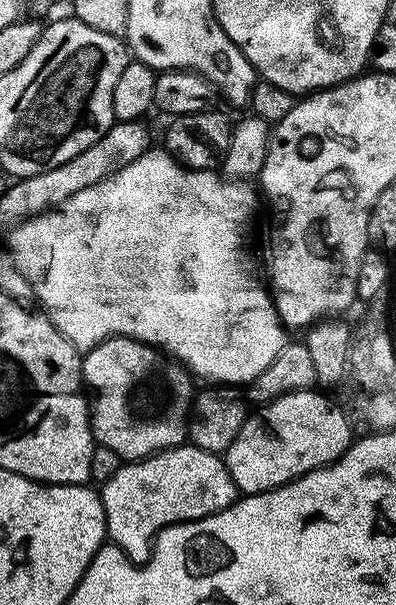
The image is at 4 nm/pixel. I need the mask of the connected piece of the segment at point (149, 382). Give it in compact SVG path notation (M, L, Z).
M116 335L113 339L101 341L82 356L83 381L89 392L89 410L91 412L91 431L95 434L96 444L108 446L113 453L120 455L124 461L147 459L158 451L168 447L180 446L188 438L188 416L167 404L163 396L163 387L159 384L159 371L155 362L161 358L160 352L148 343L136 339L126 339Z

